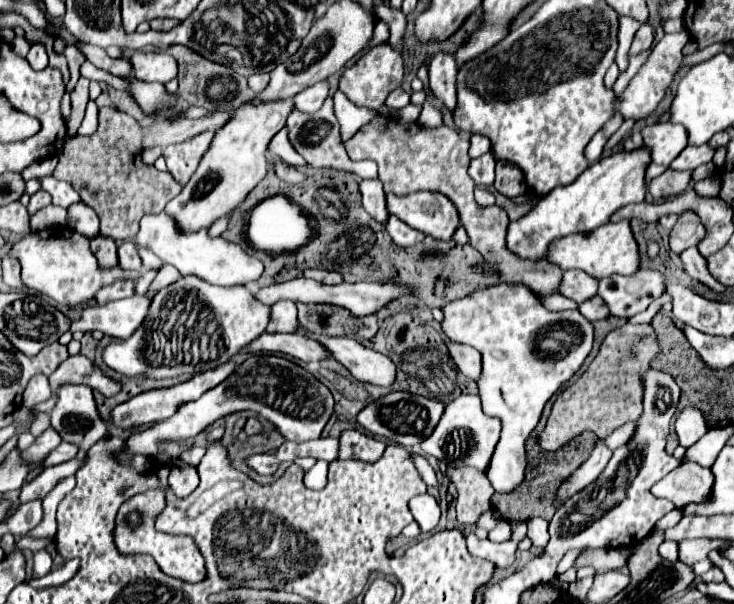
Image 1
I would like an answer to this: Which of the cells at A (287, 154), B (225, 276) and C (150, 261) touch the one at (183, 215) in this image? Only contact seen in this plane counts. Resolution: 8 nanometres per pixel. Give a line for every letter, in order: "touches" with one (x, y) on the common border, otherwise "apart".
A: touches (274, 134)
B: touches (177, 227)
C: apart

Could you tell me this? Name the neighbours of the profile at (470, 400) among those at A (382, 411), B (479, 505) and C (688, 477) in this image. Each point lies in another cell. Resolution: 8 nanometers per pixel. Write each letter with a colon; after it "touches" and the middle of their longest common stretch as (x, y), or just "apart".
A: touches (436, 425)
B: touches (469, 468)
C: apart

